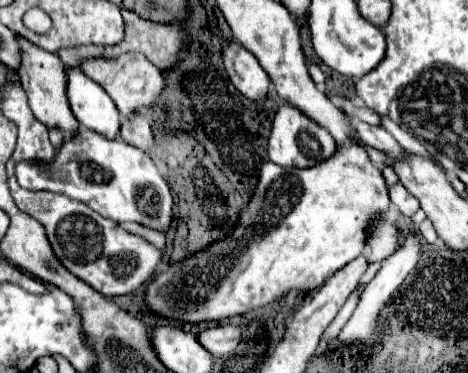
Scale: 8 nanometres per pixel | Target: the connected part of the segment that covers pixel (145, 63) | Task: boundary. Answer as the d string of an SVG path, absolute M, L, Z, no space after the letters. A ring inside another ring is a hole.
M140 53L120 55L116 59L84 59L84 63L80 63L80 69L104 87L104 91L112 97L122 117L132 115L134 111L138 111L138 107L152 107L158 93L164 87L162 71Z

